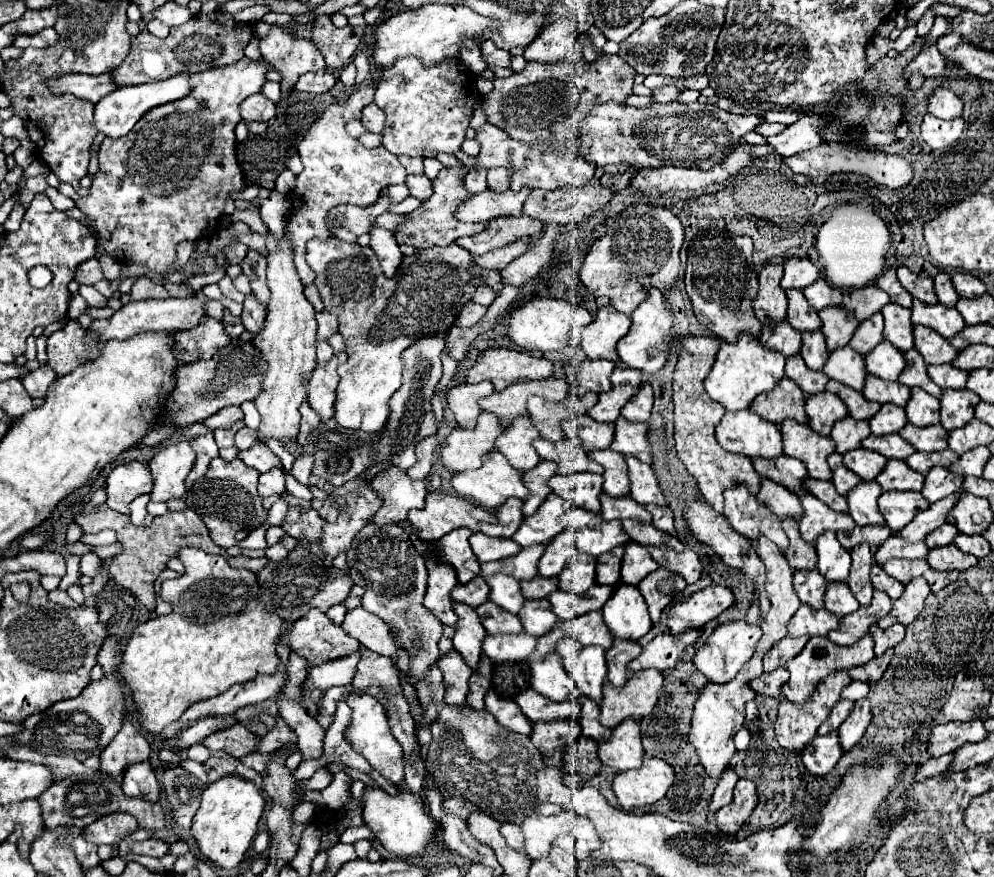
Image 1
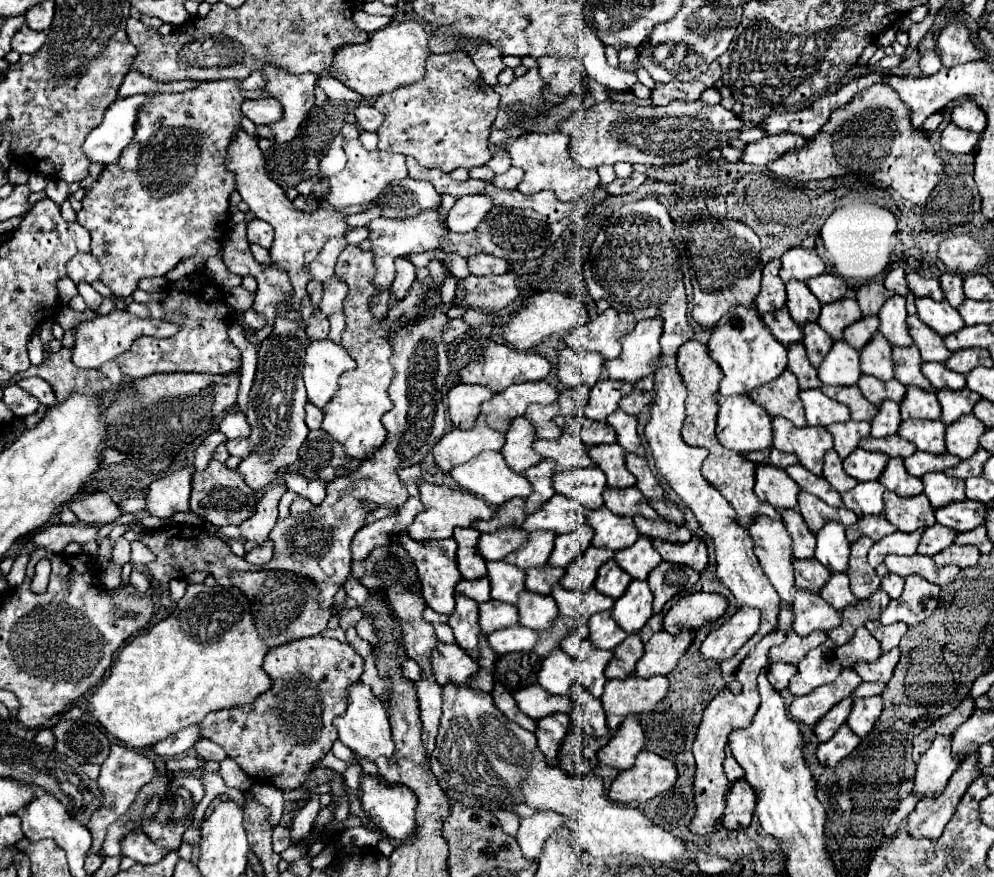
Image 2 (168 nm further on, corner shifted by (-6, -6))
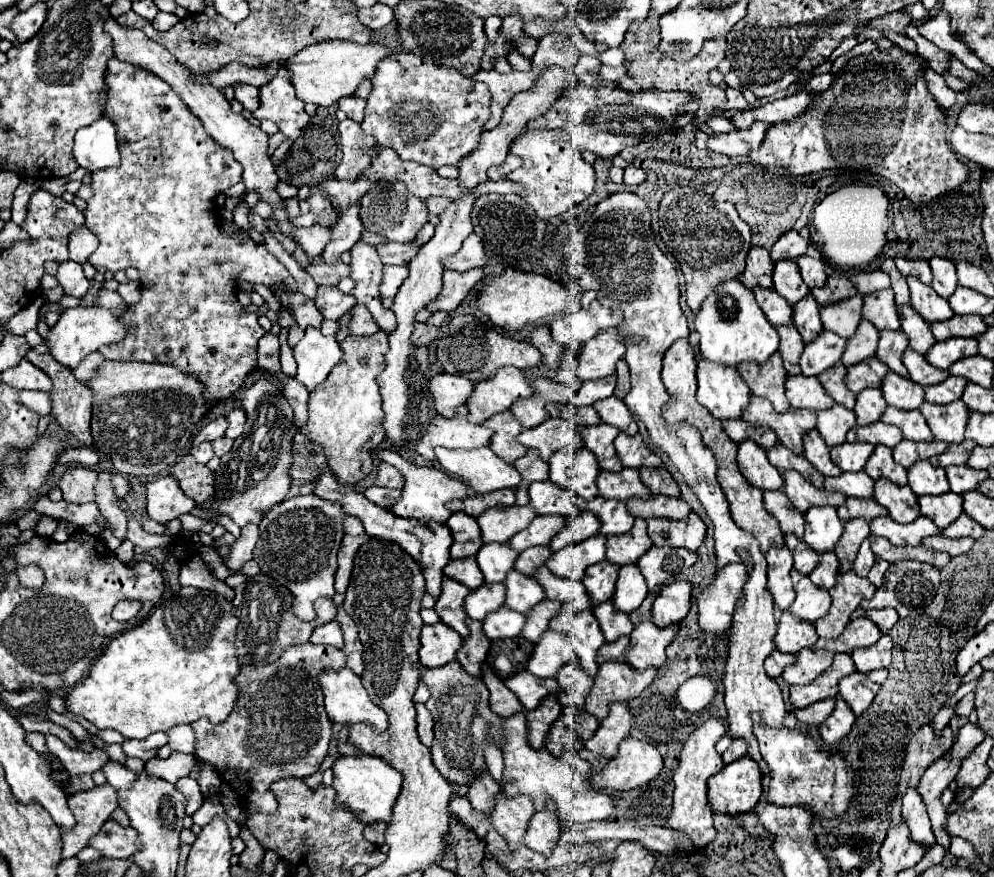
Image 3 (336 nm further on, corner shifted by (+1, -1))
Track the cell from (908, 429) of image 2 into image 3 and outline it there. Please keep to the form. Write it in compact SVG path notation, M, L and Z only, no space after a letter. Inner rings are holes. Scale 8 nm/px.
M887 407L885 413L881 415L881 421L899 427L903 437L909 439L909 441L931 441L933 439L933 433L929 431L929 425L925 423L923 415L917 409L903 411L903 409Z

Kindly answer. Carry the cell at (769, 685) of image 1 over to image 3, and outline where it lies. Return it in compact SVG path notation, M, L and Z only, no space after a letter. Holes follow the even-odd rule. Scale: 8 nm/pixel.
M775 649L775 651L769 655L769 659L765 661L765 671L767 671L767 675L769 675L771 679L777 679L777 677L781 675L783 667L785 667L785 665L791 665L795 659L797 659L795 655L787 655L787 653L781 653L779 649Z

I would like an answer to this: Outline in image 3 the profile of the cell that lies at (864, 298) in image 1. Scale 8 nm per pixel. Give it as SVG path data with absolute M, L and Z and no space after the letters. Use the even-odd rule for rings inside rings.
M881 269L861 271L861 273L851 275L851 283L853 283L853 287L857 287L857 291L861 295L867 295L867 293L873 293L879 289L887 289L889 287L889 275L883 273Z

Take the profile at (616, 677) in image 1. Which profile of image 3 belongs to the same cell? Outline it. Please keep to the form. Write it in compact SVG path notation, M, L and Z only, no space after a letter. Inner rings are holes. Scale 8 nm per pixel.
M621 637L621 639L613 641L613 643L605 643L605 645L597 651L597 663L601 665L601 663L605 663L605 661L615 661L615 659L619 659L619 657L625 653L627 645L629 645L629 637Z

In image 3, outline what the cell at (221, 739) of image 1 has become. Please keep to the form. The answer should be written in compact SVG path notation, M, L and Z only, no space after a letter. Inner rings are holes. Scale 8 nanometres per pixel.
M177 725L177 727L169 729L167 737L169 737L167 745L173 751L181 751L181 753L193 753L195 751L195 735L193 735L189 725Z

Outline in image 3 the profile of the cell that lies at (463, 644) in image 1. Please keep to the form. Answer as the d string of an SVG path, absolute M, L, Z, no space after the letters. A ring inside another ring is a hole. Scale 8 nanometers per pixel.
M445 577L443 591L435 605L435 611L439 613L441 621L445 625L449 625L451 629L455 629L461 637L467 637L467 633L469 633L469 627L465 625L467 615L463 611L463 601L465 601L467 593L469 593L469 587L465 587L463 583L459 583L451 577Z

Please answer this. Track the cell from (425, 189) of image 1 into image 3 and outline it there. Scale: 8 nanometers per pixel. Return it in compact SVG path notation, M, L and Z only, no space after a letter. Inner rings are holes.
M379 183L373 187L363 199L359 217L363 221L363 227L367 231L379 233L381 237L397 243L409 243L415 239L417 231L427 223L427 211L423 199L417 199L415 195L409 195L403 187L403 183Z

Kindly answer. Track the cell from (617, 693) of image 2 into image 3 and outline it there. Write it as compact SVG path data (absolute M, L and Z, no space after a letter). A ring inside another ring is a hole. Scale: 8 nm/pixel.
M609 661L599 665L595 683L585 697L585 711L597 719L603 719L603 715L609 713L609 703L637 697L655 679L655 675L657 669L653 667L637 671L623 661Z

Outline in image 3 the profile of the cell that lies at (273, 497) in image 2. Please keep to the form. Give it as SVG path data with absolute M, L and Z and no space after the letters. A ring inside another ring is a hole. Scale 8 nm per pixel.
M249 523L249 527L243 527L241 529L241 537L231 545L229 555L223 559L227 569L231 569L233 573L239 573L243 563L247 563L253 557L253 547L255 547L257 539L259 539L257 525Z

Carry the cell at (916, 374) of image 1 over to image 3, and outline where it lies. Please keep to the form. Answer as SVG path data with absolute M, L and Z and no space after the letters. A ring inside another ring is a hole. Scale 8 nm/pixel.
M881 331L879 333L879 347L877 347L877 353L875 357L881 359L891 371L895 371L897 375L901 377L909 377L903 361L901 361L901 355L903 351L909 347L909 341L905 339L905 333L903 331Z

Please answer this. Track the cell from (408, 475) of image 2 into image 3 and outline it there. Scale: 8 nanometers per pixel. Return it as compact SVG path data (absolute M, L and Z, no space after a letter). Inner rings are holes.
M379 463L379 465L377 465L375 485L399 489L399 487L403 487L403 475L401 475L395 467L391 467L389 463Z

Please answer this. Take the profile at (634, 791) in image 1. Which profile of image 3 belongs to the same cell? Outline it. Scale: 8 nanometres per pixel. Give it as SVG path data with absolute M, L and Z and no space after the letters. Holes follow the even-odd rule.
M625 737L619 745L619 753L591 777L595 789L627 791L647 785L663 769L663 757L655 745Z

